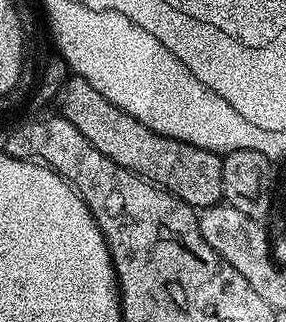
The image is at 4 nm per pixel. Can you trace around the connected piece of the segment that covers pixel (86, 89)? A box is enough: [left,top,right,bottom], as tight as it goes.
[58,75,223,211]

